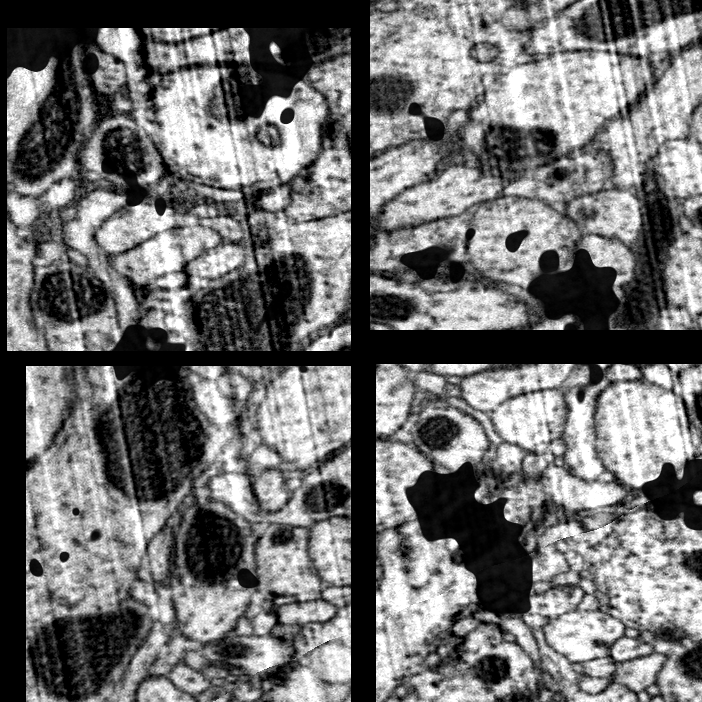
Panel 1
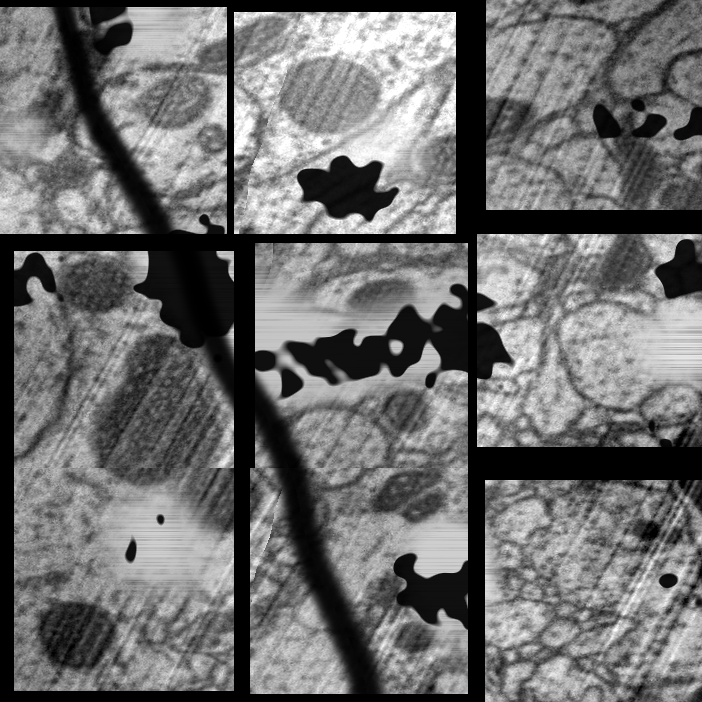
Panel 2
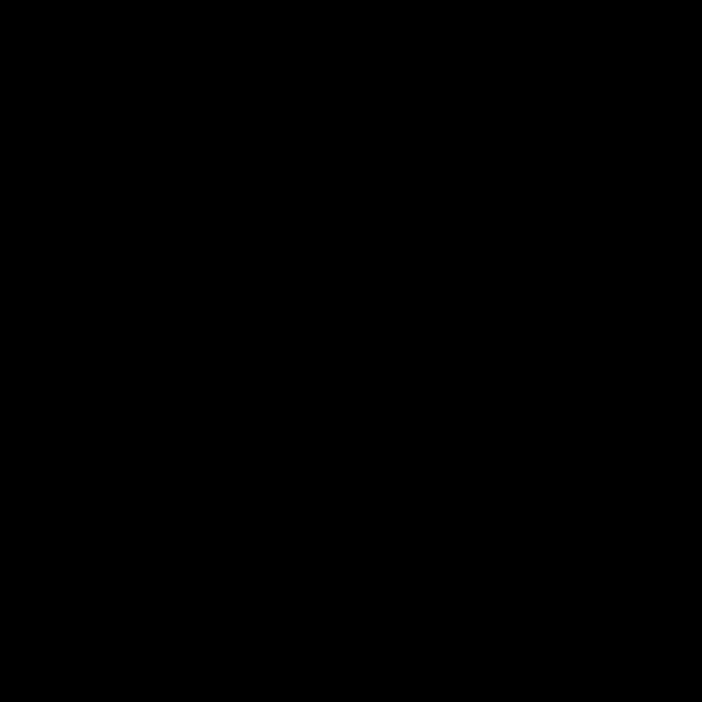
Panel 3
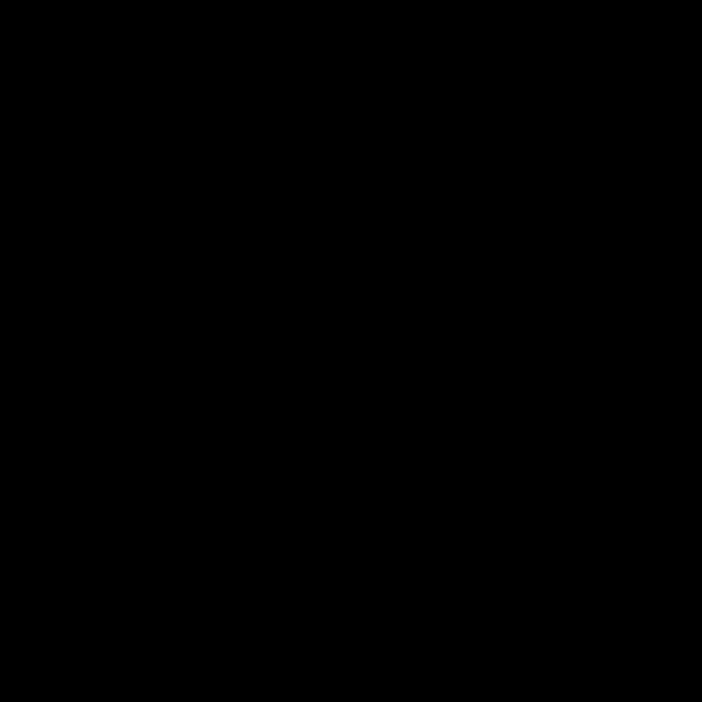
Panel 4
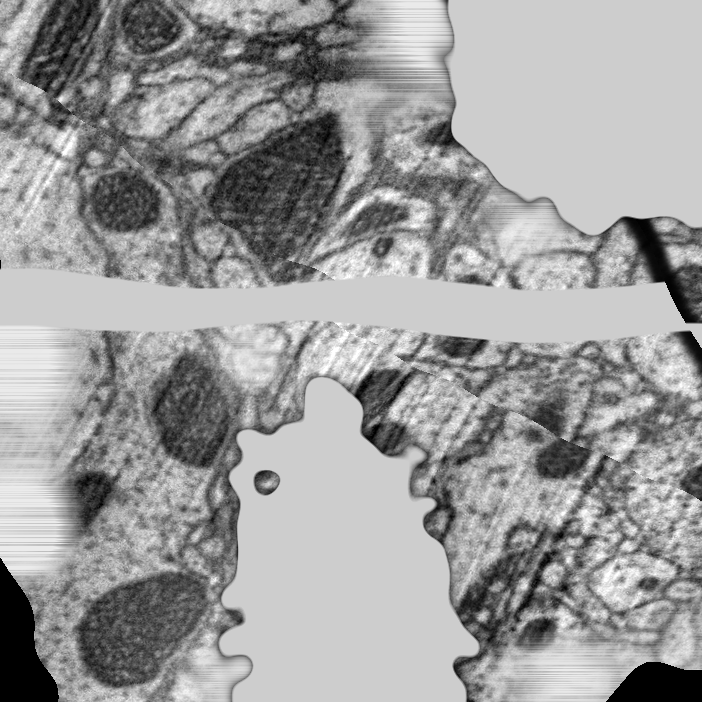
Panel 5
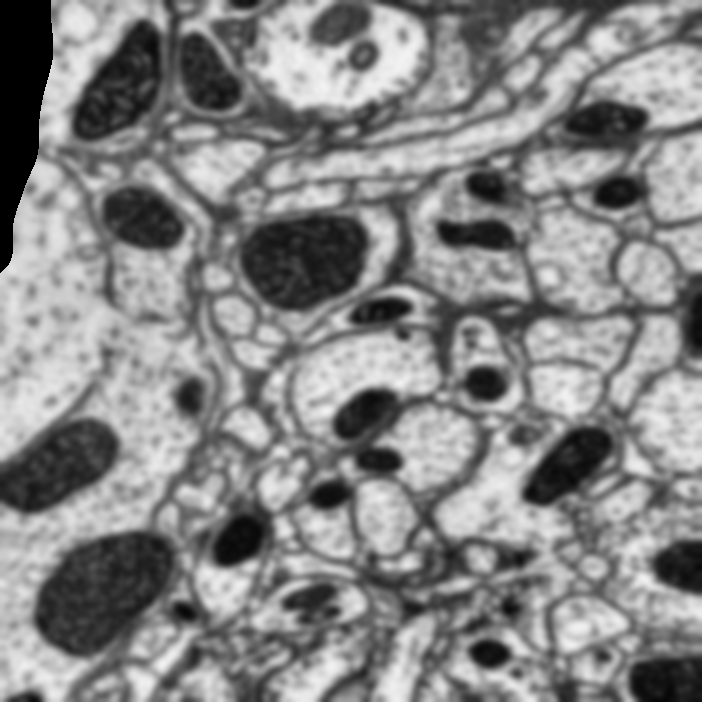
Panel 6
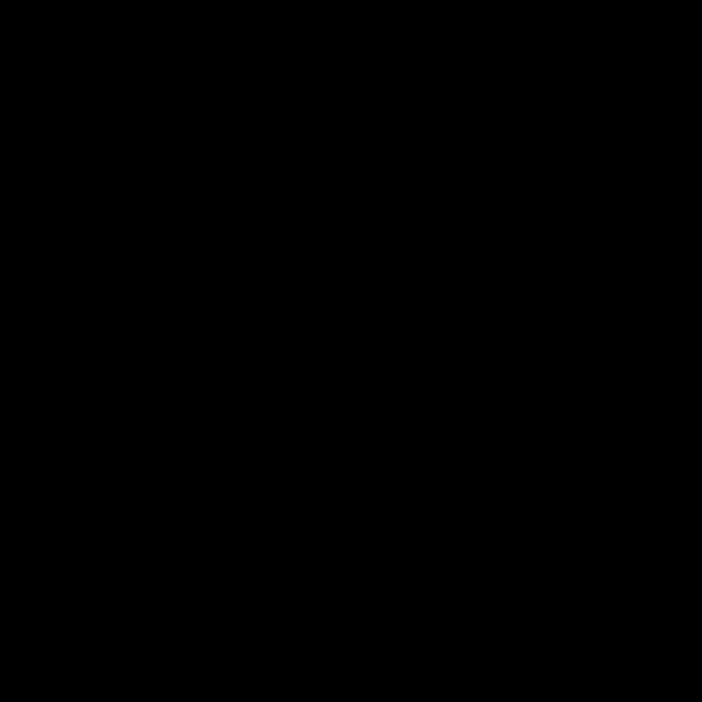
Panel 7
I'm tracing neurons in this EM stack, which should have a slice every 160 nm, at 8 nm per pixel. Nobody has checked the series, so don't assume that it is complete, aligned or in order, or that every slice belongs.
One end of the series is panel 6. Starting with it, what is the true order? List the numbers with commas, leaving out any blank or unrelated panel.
6, 5, 1, 2

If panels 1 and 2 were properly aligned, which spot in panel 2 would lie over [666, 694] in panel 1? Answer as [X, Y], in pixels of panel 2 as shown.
[611, 675]

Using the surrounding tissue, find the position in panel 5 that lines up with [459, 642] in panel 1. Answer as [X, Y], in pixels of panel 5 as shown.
[497, 608]

